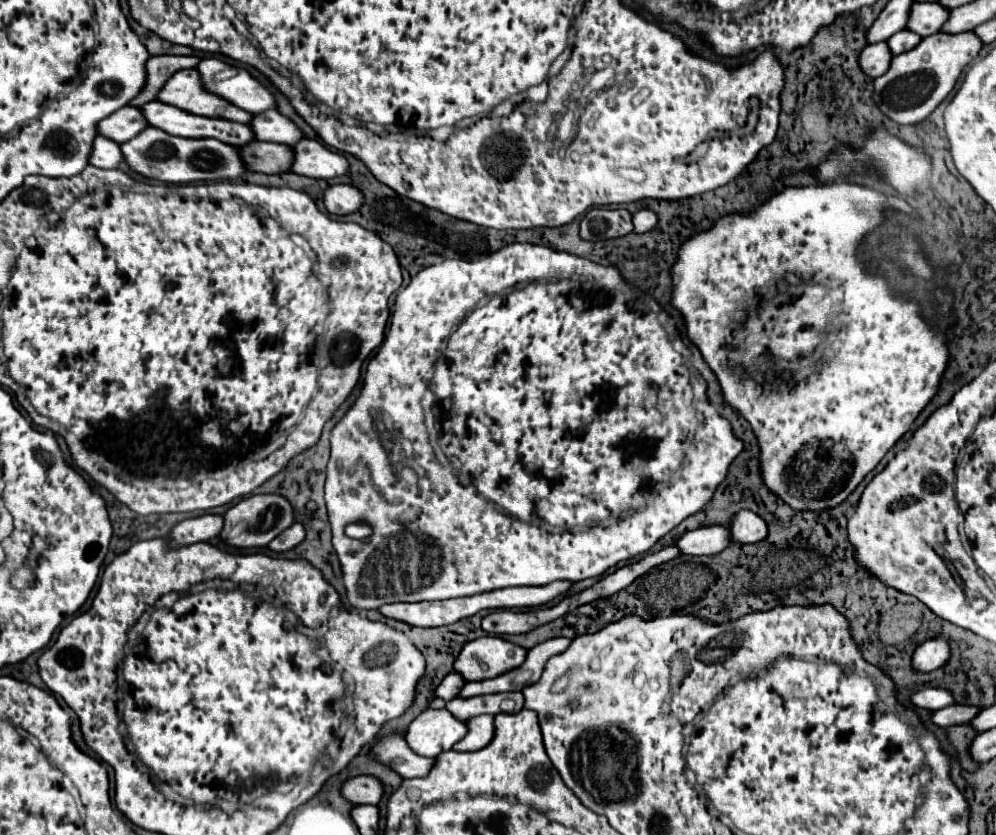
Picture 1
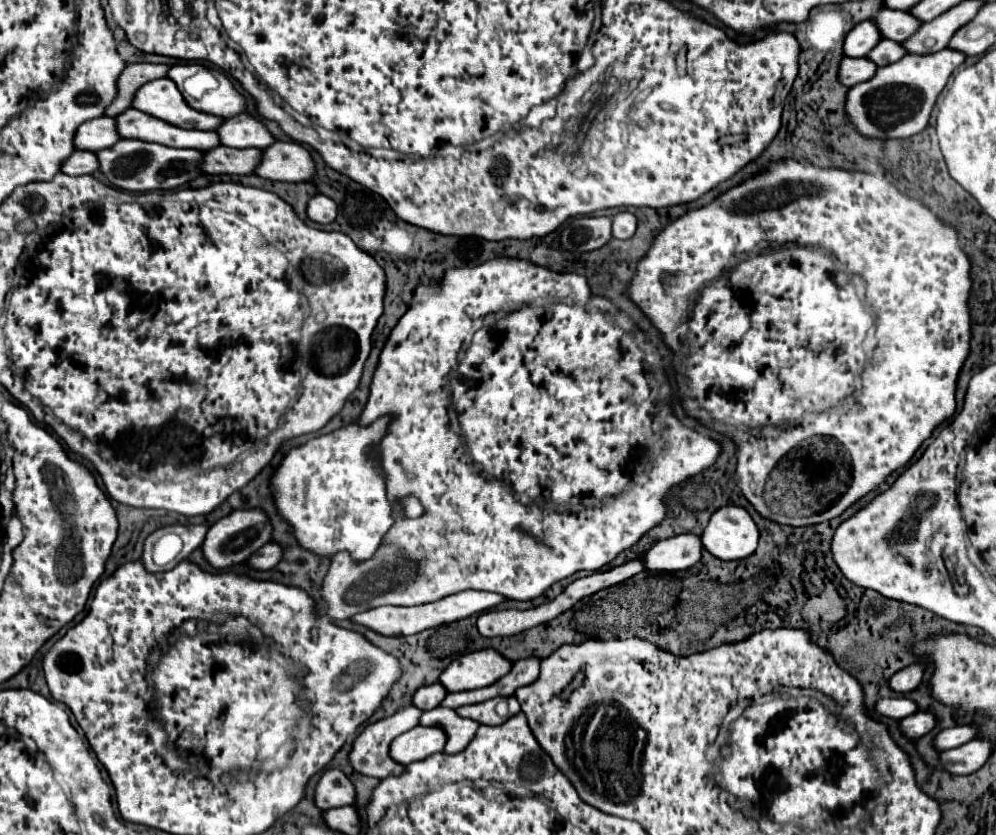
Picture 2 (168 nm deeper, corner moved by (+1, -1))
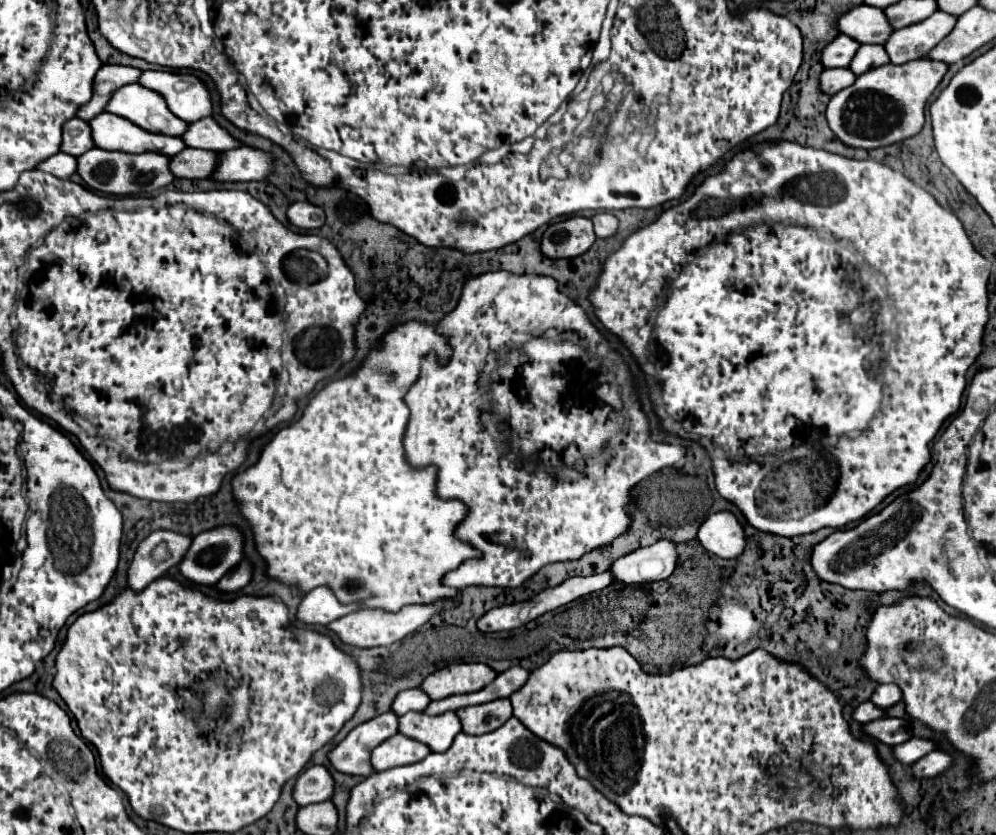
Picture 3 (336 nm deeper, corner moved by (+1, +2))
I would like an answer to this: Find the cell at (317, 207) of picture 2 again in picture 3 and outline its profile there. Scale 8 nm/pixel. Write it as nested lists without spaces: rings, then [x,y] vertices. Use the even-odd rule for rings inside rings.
[[[306,201],[292,203],[288,209],[288,219],[300,229],[318,229],[324,225],[324,209]]]

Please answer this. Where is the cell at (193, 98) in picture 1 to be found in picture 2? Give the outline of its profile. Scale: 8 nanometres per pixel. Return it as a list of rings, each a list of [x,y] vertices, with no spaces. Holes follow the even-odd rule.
[[[158,78],[144,84],[132,100],[132,108],[160,118],[172,126],[182,126],[186,130],[214,130],[222,124],[222,118],[214,118],[210,114],[192,110],[176,84],[168,78]]]

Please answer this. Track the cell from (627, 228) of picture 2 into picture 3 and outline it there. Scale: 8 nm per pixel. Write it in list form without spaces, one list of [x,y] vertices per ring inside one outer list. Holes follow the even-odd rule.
[[[598,213],[592,217],[592,221],[598,237],[610,237],[618,231],[618,219],[612,213]]]

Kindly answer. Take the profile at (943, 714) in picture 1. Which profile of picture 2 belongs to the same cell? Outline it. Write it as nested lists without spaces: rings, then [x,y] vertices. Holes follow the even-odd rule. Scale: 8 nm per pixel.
[[[916,712],[916,714],[898,722],[902,736],[912,742],[922,738],[924,734],[928,734],[934,728],[934,724],[936,724],[936,718],[930,712]]]

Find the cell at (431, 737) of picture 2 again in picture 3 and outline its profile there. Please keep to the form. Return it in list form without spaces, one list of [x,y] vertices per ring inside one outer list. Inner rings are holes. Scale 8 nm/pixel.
[[[398,733],[398,735],[386,739],[384,743],[380,743],[380,747],[376,747],[376,751],[372,751],[372,765],[378,771],[386,771],[392,767],[418,763],[428,753],[430,753],[428,745]]]

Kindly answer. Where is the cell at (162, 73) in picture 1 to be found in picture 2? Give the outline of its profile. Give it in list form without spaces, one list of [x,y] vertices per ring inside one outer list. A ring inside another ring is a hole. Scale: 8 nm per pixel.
[[[128,64],[118,78],[116,84],[116,98],[112,100],[112,104],[108,104],[108,108],[104,110],[104,116],[118,116],[120,112],[124,112],[126,108],[130,108],[134,92],[144,86],[150,80],[156,78],[164,78],[164,74],[168,72],[170,66],[164,64]]]

